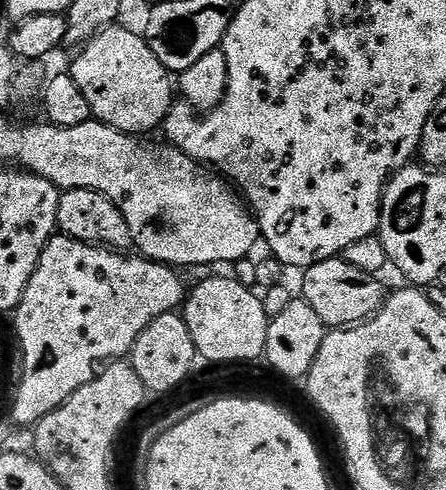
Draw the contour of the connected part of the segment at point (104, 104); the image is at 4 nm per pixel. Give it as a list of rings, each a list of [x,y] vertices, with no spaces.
[[[119,23],[113,24],[87,42],[74,54],[75,62],[69,66],[69,72],[77,87],[81,87],[85,99],[89,99],[94,120],[103,121],[109,127],[128,135],[147,135],[150,129],[158,130],[167,119],[167,112],[173,104],[173,77],[147,46],[146,36],[139,34],[138,37],[133,30],[122,29],[121,26]]]

